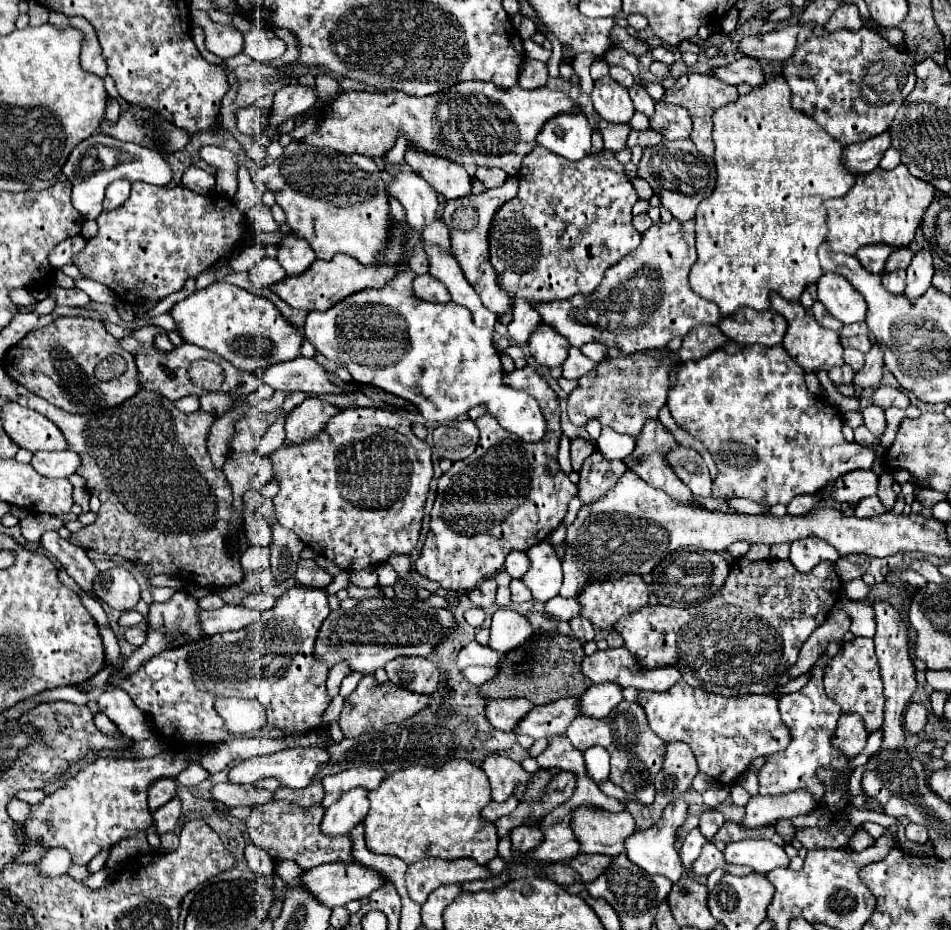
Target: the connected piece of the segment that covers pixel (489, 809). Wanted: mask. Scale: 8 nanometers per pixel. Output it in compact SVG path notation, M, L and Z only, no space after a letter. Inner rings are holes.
M510 798L510 800L506 800L506 802L490 802L484 810L482 810L482 818L484 820L488 820L488 822L496 822L498 818L502 818L502 816L508 816L514 808L516 808L516 798Z

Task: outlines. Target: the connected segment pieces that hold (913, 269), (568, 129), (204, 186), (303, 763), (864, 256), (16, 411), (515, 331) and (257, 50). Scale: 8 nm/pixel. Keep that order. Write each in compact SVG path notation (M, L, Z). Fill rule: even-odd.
M920 248L912 256L912 262L908 266L908 280L906 280L906 290L904 290L906 298L910 298L910 300L920 298L930 288L932 274L934 274L932 250Z
M582 112L556 114L556 118L550 118L544 124L544 130L540 130L538 146L568 160L580 160L590 154L590 136L592 126Z
M190 166L182 176L182 184L196 194L212 194L214 192L214 176L202 168Z
M288 748L288 750L280 750L274 754L264 754L264 756L256 756L256 758L248 758L238 762L236 766L230 768L228 780L236 782L236 784L256 784L262 778L276 778L282 786L288 788L304 788L310 784L312 776L318 772L318 768L328 762L328 752L324 748Z
M864 246L864 250L856 252L856 258L860 260L860 264L872 272L872 274L880 274L884 270L886 258L890 256L894 248L892 246Z
M8 402L2 408L2 424L6 434L20 446L32 452L38 450L64 450L68 442L62 430L36 410Z
M514 298L512 304L512 324L508 324L508 334L516 344L528 344L528 334L540 326L540 314L524 302L524 298Z
M256 28L250 32L244 32L244 52L260 62L268 62L274 58L280 58L286 50L286 44L274 34L274 30Z

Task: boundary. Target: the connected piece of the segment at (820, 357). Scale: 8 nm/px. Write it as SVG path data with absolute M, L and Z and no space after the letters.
M770 294L770 306L774 312L782 314L786 320L788 320L788 332L784 336L784 350L806 370L806 372L816 372L818 368L822 370L830 370L832 366L842 366L844 360L842 360L842 346L840 346L840 340L838 340L838 332L834 330L828 330L824 326L820 326L812 312L806 310L798 300L786 300L784 296L780 294Z

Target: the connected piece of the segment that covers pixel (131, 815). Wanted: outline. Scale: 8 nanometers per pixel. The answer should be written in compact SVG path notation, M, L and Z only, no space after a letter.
M160 752L154 758L98 758L82 768L70 782L52 792L44 802L32 806L32 818L24 824L24 832L38 838L42 846L64 846L72 854L72 862L88 864L104 846L114 846L122 838L132 836L152 824L146 804L148 786L158 778L178 776L186 766L184 754Z

